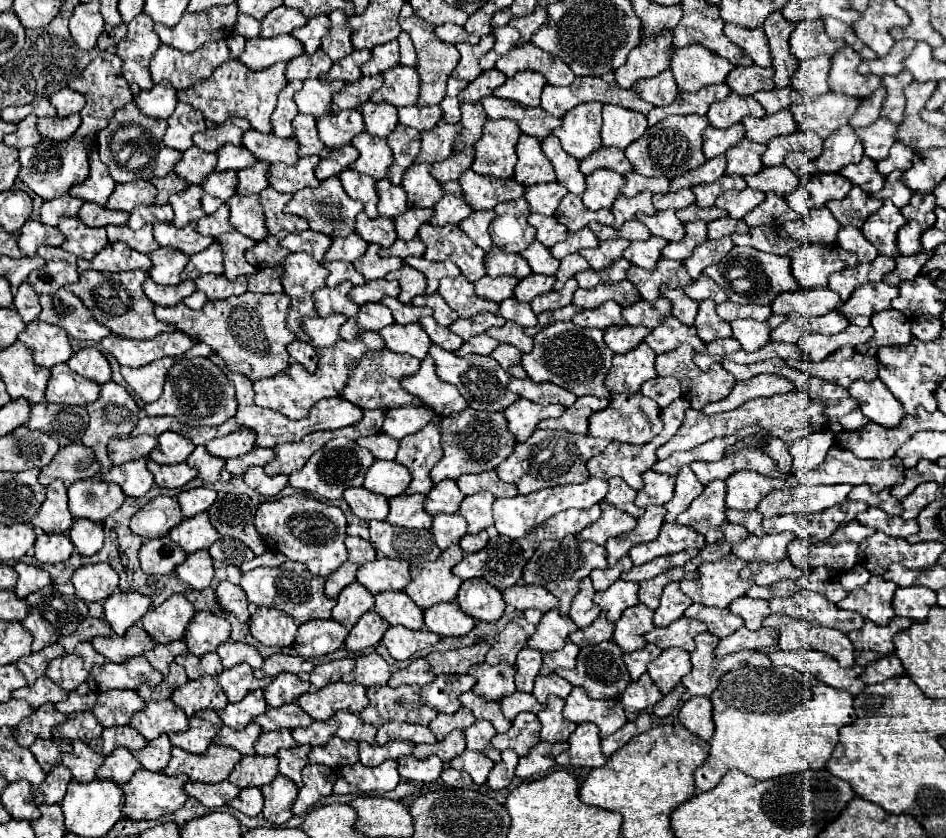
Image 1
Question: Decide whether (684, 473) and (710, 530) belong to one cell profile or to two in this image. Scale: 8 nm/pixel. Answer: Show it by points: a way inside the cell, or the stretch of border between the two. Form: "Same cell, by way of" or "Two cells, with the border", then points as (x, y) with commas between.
Two cells, with the border (676, 523), (679, 514), (685, 512), (691, 505), (691, 502), (694, 502), (695, 498), (703, 493), (705, 485)

